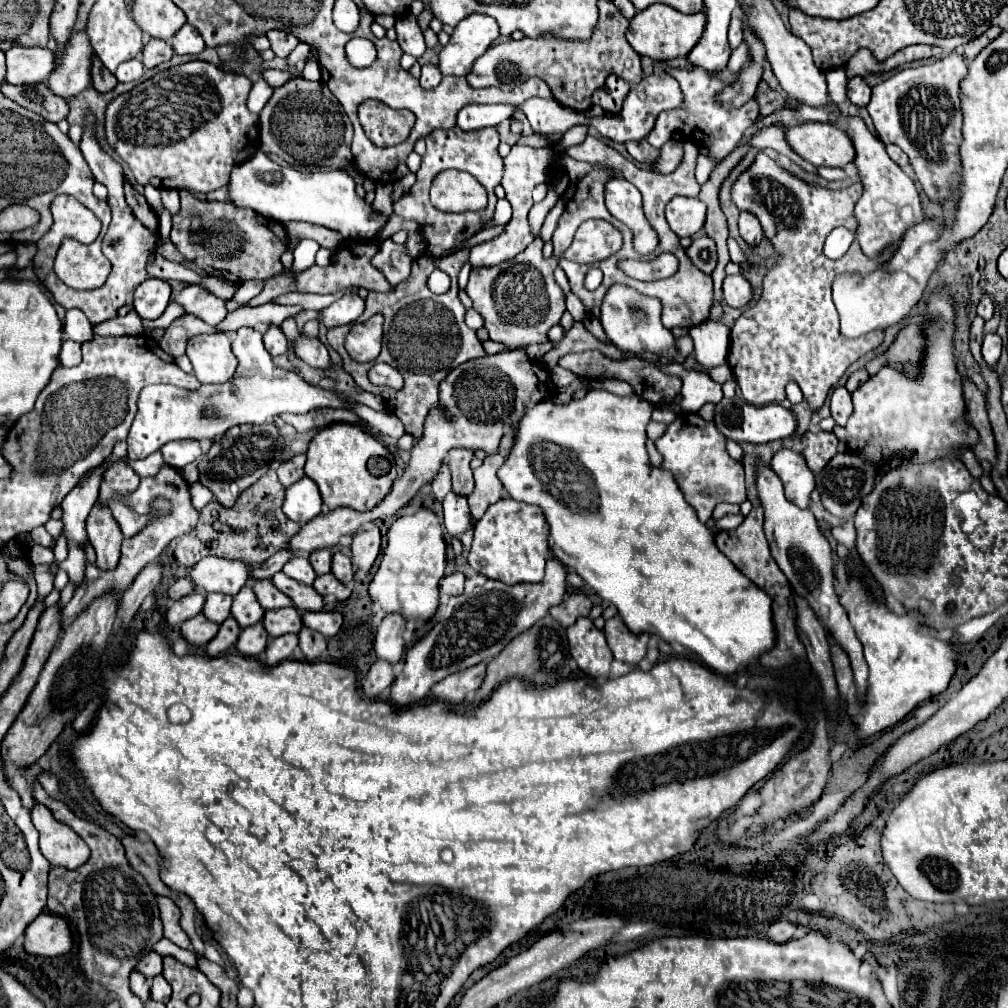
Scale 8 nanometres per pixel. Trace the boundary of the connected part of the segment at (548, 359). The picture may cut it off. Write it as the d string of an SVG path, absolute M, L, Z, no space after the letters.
M574 322L574 326L566 332L566 336L564 336L558 344L554 344L554 348L552 348L548 354L544 354L542 362L546 364L548 370L552 370L552 368L556 366L556 362L558 362L564 354L584 352L584 350L600 350L602 354L606 354L606 356L610 356L610 358L616 358L616 360L618 360L618 358L624 358L624 356L616 350L616 346L608 346L608 344L596 340L596 338L586 330L586 326L584 326L582 322Z

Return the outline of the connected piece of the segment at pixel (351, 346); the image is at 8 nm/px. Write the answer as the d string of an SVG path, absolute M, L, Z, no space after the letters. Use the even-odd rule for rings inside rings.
M376 314L370 320L354 324L350 328L346 336L346 350L356 362L372 362L380 354L382 322L382 314Z

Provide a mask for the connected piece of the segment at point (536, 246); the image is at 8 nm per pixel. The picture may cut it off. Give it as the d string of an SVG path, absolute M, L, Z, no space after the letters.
M538 236L524 252L520 252L514 260L500 262L492 268L472 268L470 282L466 286L466 294L474 302L474 310L484 318L484 328L490 332L490 340L500 342L512 350L522 350L530 344L544 344L548 340L548 330L560 322L560 316L566 310L565 295L554 280L554 268L558 266L556 258L542 258L542 238Z

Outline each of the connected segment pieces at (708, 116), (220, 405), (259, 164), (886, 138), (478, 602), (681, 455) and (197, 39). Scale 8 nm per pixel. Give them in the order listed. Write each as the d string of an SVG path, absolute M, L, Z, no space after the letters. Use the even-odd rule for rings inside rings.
M670 68L668 70L670 76L674 76L678 82L680 82L680 88L684 92L684 106L682 108L676 108L676 110L668 110L668 112L662 112L656 120L656 126L652 128L652 132L648 134L648 142L654 146L654 148L662 148L664 142L668 142L672 138L672 132L674 130L683 130L684 135L687 138L692 137L692 130L700 130L706 134L704 140L700 140L700 146L708 148L708 156L714 156L718 160L724 160L738 144L738 140L742 138L742 134L756 122L756 118L760 116L758 112L758 104L756 100L750 100L748 104L744 104L742 108L736 108L736 110L724 110L720 108L716 102L714 102L714 96L724 88L724 84L716 78L716 74L710 74L710 72L704 72L702 68Z
M242 326L232 342L232 352L240 360L236 376L226 384L200 386L198 390L182 390L176 386L146 386L138 398L138 414L128 434L128 458L142 460L170 440L216 440L238 424L262 424L284 412L304 414L314 408L346 408L344 398L306 384L292 370L278 368L262 344L262 334Z
M258 150L252 158L248 158L244 164L236 164L232 168L232 176L228 182L228 198L234 206L240 208L250 208L258 214L266 214L278 222L310 222L310 224L320 224L330 230L338 230L344 238L360 238L366 242L378 242L378 232L384 226L386 218L376 214L372 206L366 206L364 200L356 196L356 182L346 170L326 170L326 172L298 172L294 168L284 168L270 160L262 150Z
M956 50L948 56L936 60L934 64L918 66L918 68L906 68L894 74L892 78L884 80L882 84L872 88L872 98L868 102L868 114L874 120L874 128L878 138L884 144L896 144L900 146L908 156L910 164L916 172L916 178L924 190L924 194L934 204L944 204L952 198L952 178L960 170L960 144L962 144L962 112L960 112L960 80L968 74L968 64L964 56L960 56Z
M552 556L546 562L546 578L542 582L510 586L500 580L488 580L472 592L454 596L434 628L406 652L404 670L390 688L390 702L398 708L408 708L428 696L430 688L446 676L480 662L490 662L512 638L532 628L548 608L564 600L566 578L568 566Z
M694 412L678 414L654 444L664 458L660 468L674 474L680 490L684 492L684 498L688 504L692 504L704 524L712 518L716 504L744 502L744 466L740 460L732 460L732 456L726 452L726 440L720 436L714 422L706 422Z
M184 24L170 40L172 48L176 54L200 54L206 44L202 40L202 36L196 32L196 28L192 28L190 24Z

